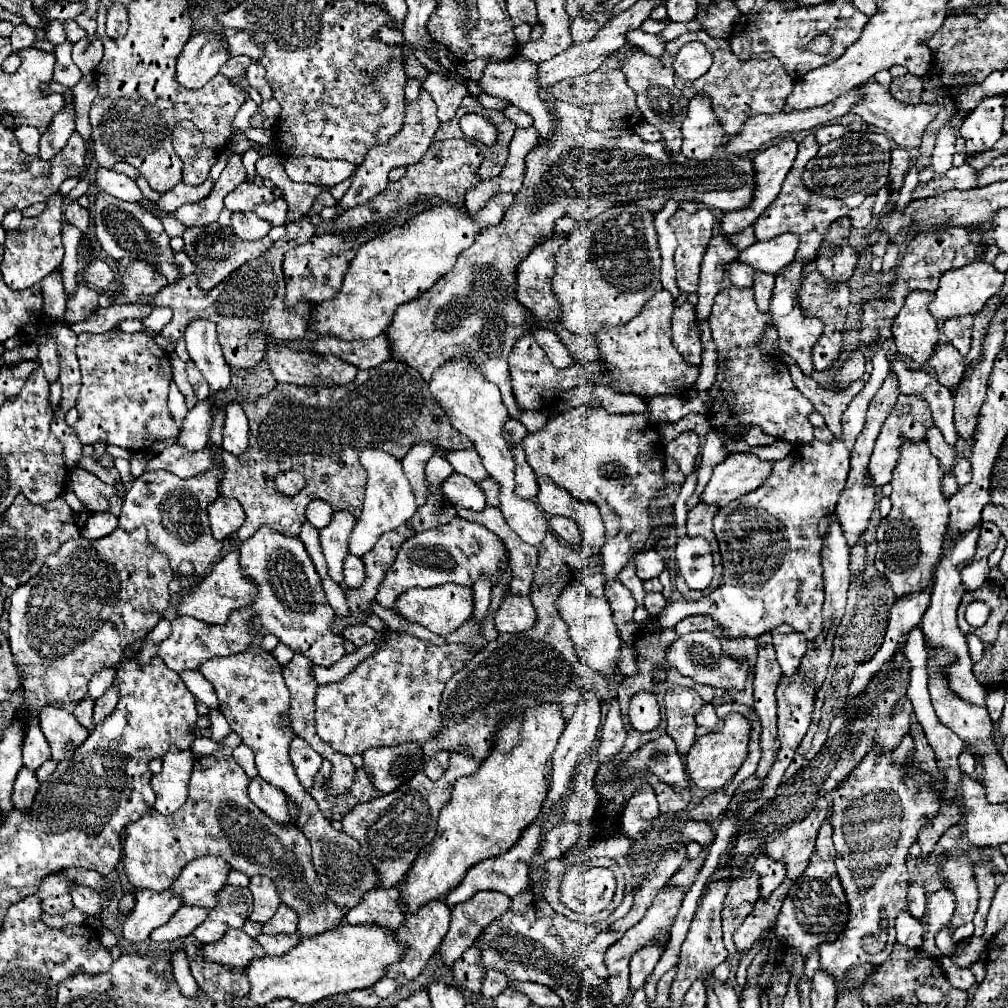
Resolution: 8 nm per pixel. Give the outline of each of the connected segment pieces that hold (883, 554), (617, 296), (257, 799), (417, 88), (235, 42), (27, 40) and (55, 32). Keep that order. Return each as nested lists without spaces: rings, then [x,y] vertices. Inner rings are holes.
[[[926,438],[920,442],[908,440],[900,446],[900,458],[890,482],[892,510],[876,530],[876,568],[890,580],[896,596],[926,588],[932,578],[932,568],[942,554],[942,538],[948,526],[948,498],[942,494],[944,476],[938,458],[928,450]]]
[[[612,206],[604,210],[594,220],[586,222],[584,228],[574,228],[572,234],[566,236],[566,242],[556,252],[556,270],[552,276],[552,290],[560,302],[562,316],[560,324],[572,332],[590,336],[600,332],[604,326],[618,326],[632,320],[644,302],[652,298],[654,292],[662,290],[660,284],[660,248],[658,234],[654,228],[652,212],[644,214],[628,214],[622,212],[622,206]]]
[[[260,776],[252,778],[250,784],[248,784],[248,796],[250,800],[262,810],[266,812],[270,818],[278,820],[278,824],[285,825],[290,824],[290,815],[286,804],[288,804],[288,798],[281,790],[276,790],[272,784],[268,782],[262,782]]]
[[[408,78],[408,84],[406,84],[406,102],[414,102],[420,92],[422,92],[422,80],[420,78]]]
[[[224,30],[224,36],[228,38],[232,56],[246,54],[246,56],[258,60],[258,58],[264,54],[264,52],[262,52],[262,46],[258,46],[248,32],[242,32],[242,30]]]
[[[20,24],[20,26],[14,28],[10,40],[12,40],[12,48],[14,48],[14,50],[22,50],[22,48],[32,46],[32,42],[36,40],[36,34],[34,34],[34,30],[32,30],[30,26]]]
[[[52,20],[48,24],[48,28],[46,28],[46,40],[52,42],[54,46],[66,40],[66,34],[64,34],[64,28],[62,28],[62,22],[60,20]]]

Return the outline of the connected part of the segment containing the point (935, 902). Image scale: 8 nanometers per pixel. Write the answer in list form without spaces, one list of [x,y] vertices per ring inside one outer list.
[[[940,888],[934,894],[930,894],[928,906],[926,906],[926,934],[920,950],[932,958],[940,958],[940,950],[934,938],[942,928],[950,926],[952,912],[954,912],[954,896],[950,890]]]

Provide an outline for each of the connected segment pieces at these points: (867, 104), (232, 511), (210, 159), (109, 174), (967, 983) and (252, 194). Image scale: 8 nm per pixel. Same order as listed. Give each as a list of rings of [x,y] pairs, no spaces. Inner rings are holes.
[[[870,78],[864,84],[862,94],[864,94],[864,102],[856,104],[852,108],[852,112],[856,112],[858,116],[862,116],[862,120],[866,120],[868,124],[874,124],[874,126],[882,128],[886,132],[886,136],[890,140],[894,140],[900,148],[918,148],[920,142],[922,142],[924,128],[938,114],[938,104],[936,102],[930,102],[930,104],[924,104],[924,102],[920,102],[920,104],[902,104],[902,102],[894,100],[890,96],[890,92],[884,90],[874,78]]]
[[[218,496],[208,506],[208,516],[212,526],[212,536],[216,540],[232,536],[244,524],[244,508],[234,498]]]
[[[182,120],[172,132],[172,145],[176,154],[184,160],[184,178],[186,184],[202,184],[208,178],[210,166],[216,162],[216,152],[202,146],[200,130]]]
[[[98,168],[98,172],[96,172],[96,186],[98,186],[98,190],[102,190],[102,192],[106,192],[110,196],[116,196],[120,200],[138,202],[138,200],[144,198],[130,176],[118,174],[114,170]]]
[[[948,956],[940,958],[940,966],[942,966],[942,970],[944,970],[946,980],[948,980],[952,986],[956,986],[956,988],[960,988],[960,990],[968,990],[968,988],[974,984],[972,972],[970,972],[968,968],[956,966]]]
[[[244,182],[236,190],[232,190],[232,194],[228,194],[228,198],[224,198],[224,206],[230,212],[250,212],[252,206],[256,206],[260,202],[272,202],[280,196],[282,196],[280,190],[272,192],[266,186],[254,186],[252,182]]]

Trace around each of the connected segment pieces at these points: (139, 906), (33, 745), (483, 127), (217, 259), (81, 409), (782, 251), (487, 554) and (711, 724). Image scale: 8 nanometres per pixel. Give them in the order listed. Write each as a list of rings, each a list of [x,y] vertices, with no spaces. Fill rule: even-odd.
[[[136,890],[136,906],[122,922],[122,936],[128,942],[144,942],[150,932],[164,922],[182,906],[180,898],[166,892]]]
[[[28,718],[28,734],[24,736],[22,752],[24,752],[24,766],[32,770],[40,768],[42,762],[50,760],[50,746],[40,730],[38,718]]]
[[[466,114],[464,120],[460,122],[460,128],[466,134],[466,138],[472,140],[472,142],[480,142],[484,146],[494,146],[496,144],[498,130],[482,114]]]
[[[216,222],[212,226],[202,226],[202,228],[188,228],[184,232],[184,250],[188,252],[188,256],[192,258],[192,262],[198,266],[198,280],[200,280],[200,286],[204,290],[210,290],[214,288],[216,284],[220,284],[230,272],[234,272],[236,268],[240,268],[242,264],[246,264],[248,260],[252,258],[260,258],[274,242],[272,238],[260,238],[260,240],[254,240],[254,242],[246,242],[246,240],[240,240],[232,234],[230,228],[220,228]]]
[[[110,330],[108,334],[80,334],[77,337],[76,355],[80,365],[82,386],[78,396],[78,424],[76,434],[82,444],[108,442],[124,450],[150,448],[156,440],[178,436],[178,426],[168,410],[168,388],[172,382],[168,354],[156,346],[154,338],[144,332],[126,334]]]
[[[780,234],[766,242],[756,242],[750,248],[742,250],[738,262],[752,266],[758,272],[776,274],[780,268],[790,264],[798,250],[798,236]]]
[[[454,518],[452,522],[432,528],[428,532],[420,532],[402,544],[392,568],[386,572],[382,584],[378,586],[376,600],[382,606],[394,610],[394,600],[408,588],[414,588],[414,586],[432,588],[432,586],[440,586],[446,582],[472,588],[474,582],[480,580],[482,576],[488,576],[492,584],[502,582],[508,588],[510,578],[512,578],[510,570],[512,566],[508,560],[508,552],[498,534],[494,534],[486,526],[480,526],[478,522]],[[504,560],[506,560],[506,570],[500,568]]]
[[[704,704],[700,708],[700,712],[696,714],[696,724],[706,726],[710,730],[718,728],[718,716],[716,716],[716,710],[714,710],[714,704]]]

